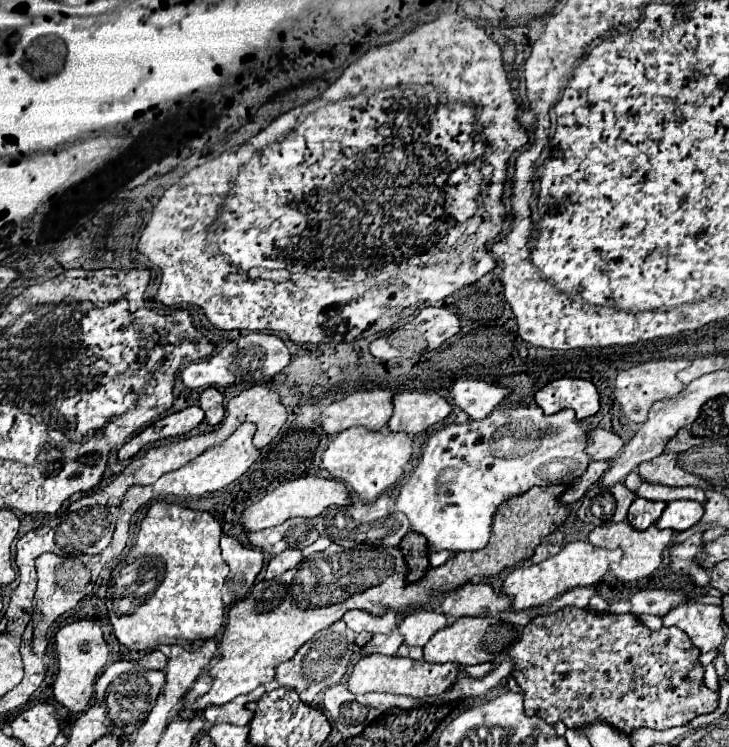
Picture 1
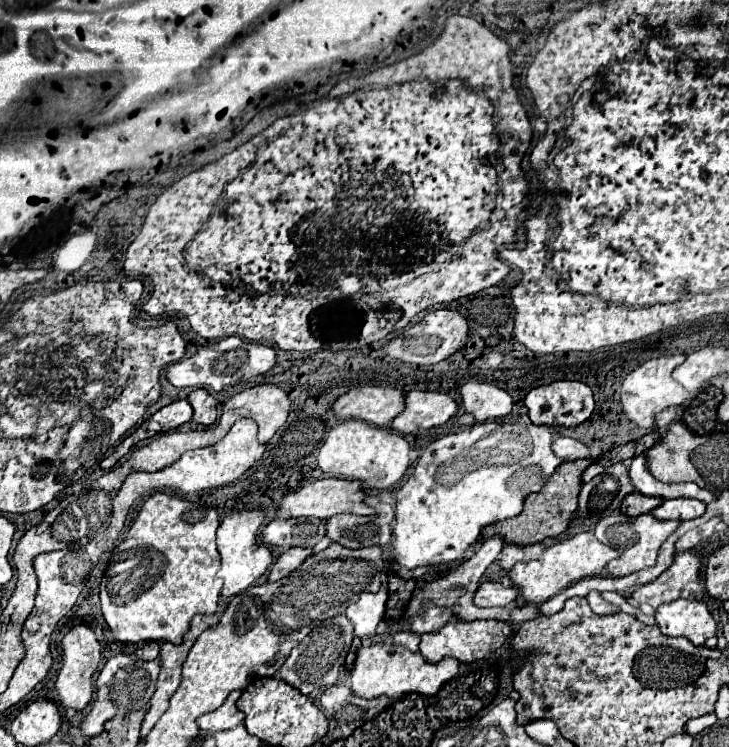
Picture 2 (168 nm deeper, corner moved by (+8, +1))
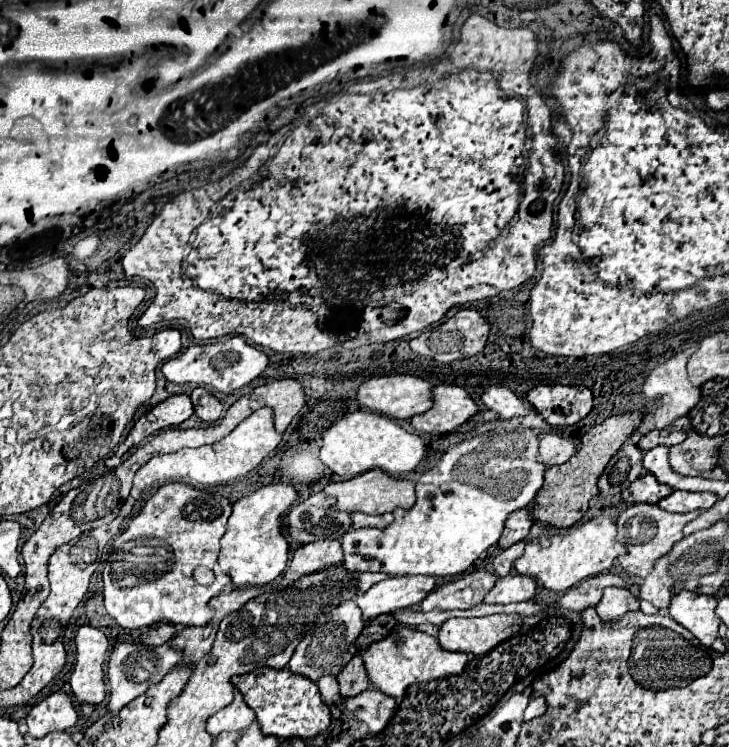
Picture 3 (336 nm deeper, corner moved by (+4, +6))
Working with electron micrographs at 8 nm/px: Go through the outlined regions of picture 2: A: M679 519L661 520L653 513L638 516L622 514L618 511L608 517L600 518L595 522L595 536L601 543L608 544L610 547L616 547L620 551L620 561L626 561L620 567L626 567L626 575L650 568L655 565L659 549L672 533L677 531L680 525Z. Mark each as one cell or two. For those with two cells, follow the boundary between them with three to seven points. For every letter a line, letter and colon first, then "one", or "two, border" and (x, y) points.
A: one

